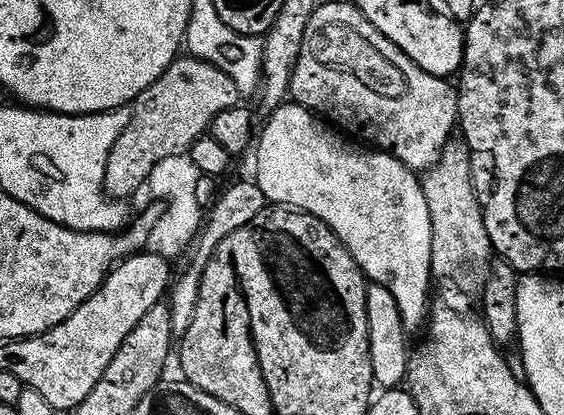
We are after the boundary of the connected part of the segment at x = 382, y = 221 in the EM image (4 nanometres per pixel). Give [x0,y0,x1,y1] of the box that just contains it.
[255,100,431,331]

